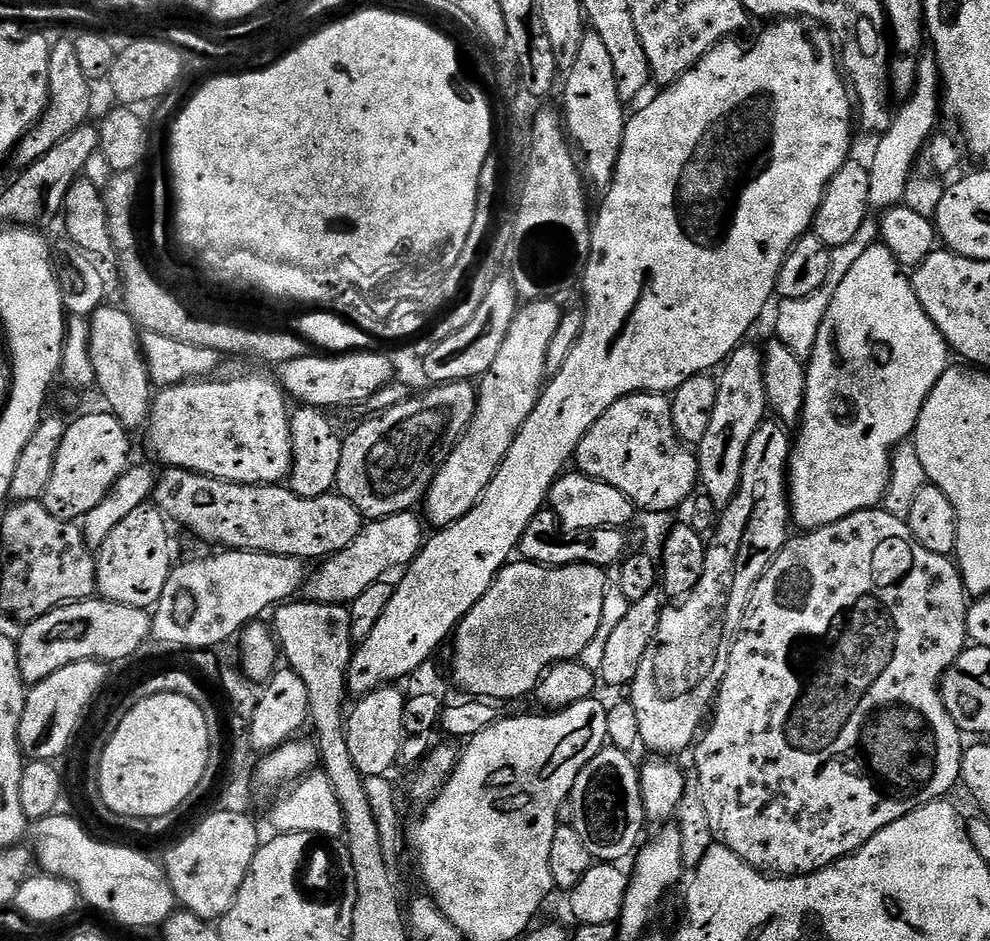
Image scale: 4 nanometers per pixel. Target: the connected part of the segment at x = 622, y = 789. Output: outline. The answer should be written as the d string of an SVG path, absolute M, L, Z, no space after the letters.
M605 746L584 767L582 774L578 774L572 787L572 827L582 834L582 842L586 842L593 861L624 862L628 855L629 859L637 851L641 843L640 835L644 832L646 817L640 789L640 768L632 758L629 753Z

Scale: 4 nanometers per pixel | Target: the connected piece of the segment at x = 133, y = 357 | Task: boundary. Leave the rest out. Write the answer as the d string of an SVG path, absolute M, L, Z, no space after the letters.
M101 306L90 317L90 362L94 366L96 388L104 395L107 411L117 416L129 430L143 429L152 412L154 385L140 352L141 333L123 307Z

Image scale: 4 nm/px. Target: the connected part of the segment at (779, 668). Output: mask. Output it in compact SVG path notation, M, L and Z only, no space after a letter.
M880 506L855 512L833 524L827 524L821 528L813 528L803 534L796 535L793 535L788 543L784 545L784 549L777 554L774 562L766 569L760 581L754 586L752 597L748 599L748 605L744 611L744 621L740 627L740 633L736 636L734 646L730 650L730 662L726 666L726 674L720 683L720 691L716 694L714 713L711 715L710 723L707 725L707 728L709 727L708 733L706 733L706 728L694 748L694 753L696 752L696 784L700 787L700 804L704 807L704 816L708 819L709 830L716 835L713 837L730 850L734 850L734 854L738 854L738 858L742 858L750 866L754 866L758 871L766 872L773 876L805 876L811 872L822 870L834 863L835 860L840 860L842 857L858 851L863 844L870 842L870 838L874 838L874 834L878 834L878 830L886 830L886 826L890 826L890 823L898 821L899 818L904 818L906 814L912 813L913 810L920 808L922 805L947 797L949 795L948 792L956 784L958 786L961 781L961 760L966 751L965 745L962 746L963 733L953 718L950 717L939 691L940 681L948 673L948 668L953 660L957 660L962 655L966 645L969 643L968 609L970 607L970 597L964 591L964 580L960 577L959 567L949 557L942 554L930 554L930 550L926 550L926 546L922 546L922 542L918 542L918 538L914 538L914 534L910 534L907 520L899 520L897 516L890 514Z

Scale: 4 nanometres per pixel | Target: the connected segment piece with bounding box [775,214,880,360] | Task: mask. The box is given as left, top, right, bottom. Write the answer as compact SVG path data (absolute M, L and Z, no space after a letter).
M870 214L867 220L862 222L861 229L854 234L854 238L843 246L831 249L830 269L827 271L827 282L823 287L806 298L780 301L779 323L775 337L801 360L806 360L812 355L814 342L817 341L818 330L821 329L822 319L825 318L826 310L829 309L830 298L834 296L834 290L842 284L842 279L846 278L847 271L862 258L872 244L877 243L879 237L879 217Z

